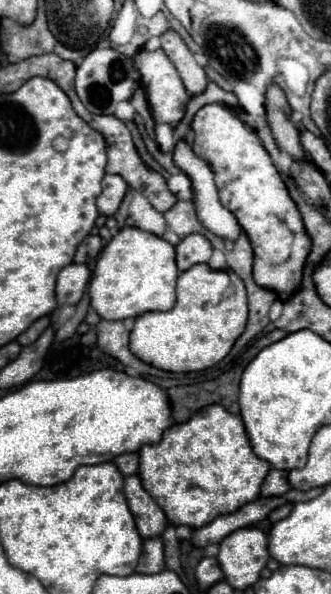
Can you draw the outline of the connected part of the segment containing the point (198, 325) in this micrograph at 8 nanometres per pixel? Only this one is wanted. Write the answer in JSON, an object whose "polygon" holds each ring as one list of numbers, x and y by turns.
{"polygon":[[195,264,181,272,177,280,177,304,167,312,145,312,131,330,131,352,143,362,167,372,199,372,221,362,247,324,247,294,243,280,233,270,213,270,207,264]]}

